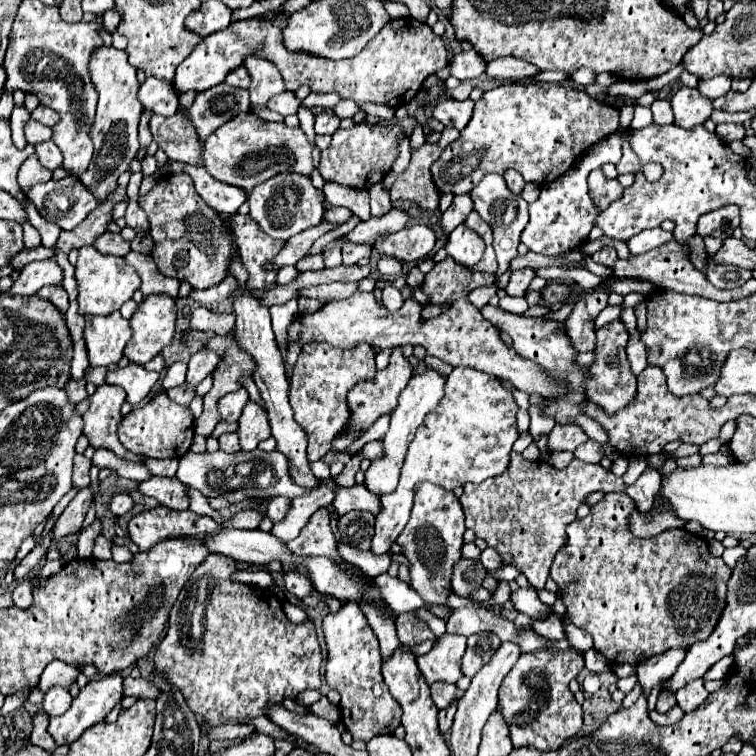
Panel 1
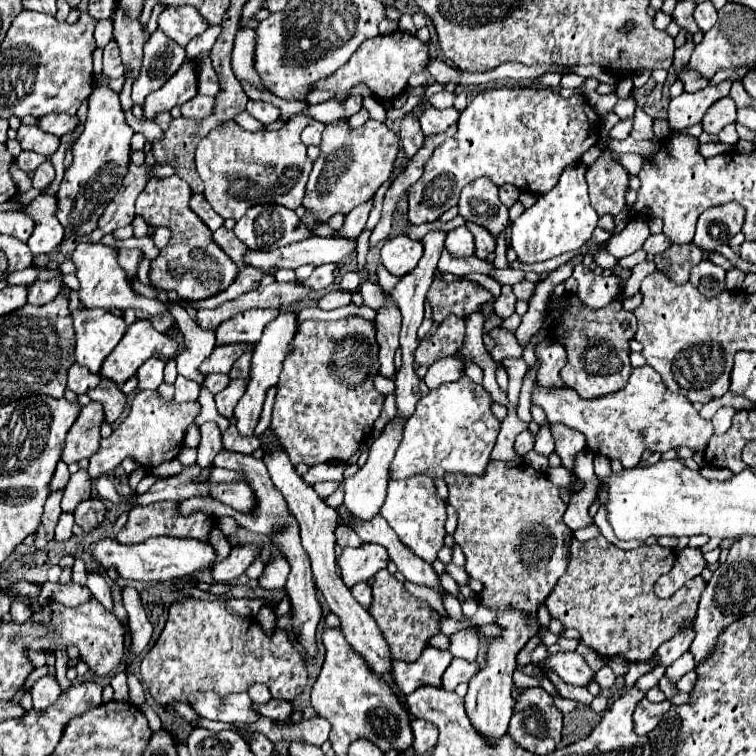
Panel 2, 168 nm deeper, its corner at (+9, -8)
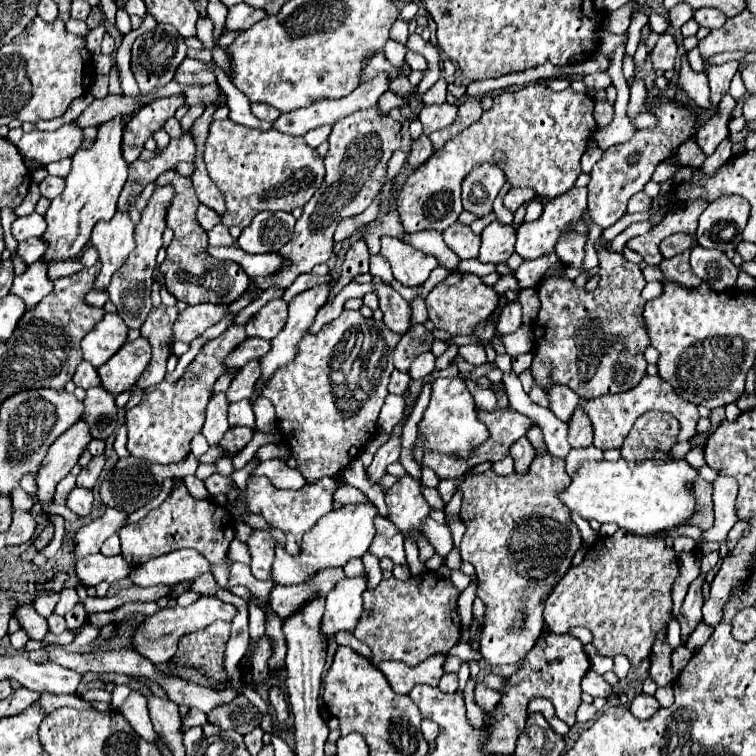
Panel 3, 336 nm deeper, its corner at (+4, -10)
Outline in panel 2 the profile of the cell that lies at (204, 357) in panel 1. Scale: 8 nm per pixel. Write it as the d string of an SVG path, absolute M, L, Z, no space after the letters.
M236 343L236 345L224 345L224 347L214 347L208 359L198 367L200 373L210 375L210 373L228 373L232 363L248 349L248 343Z

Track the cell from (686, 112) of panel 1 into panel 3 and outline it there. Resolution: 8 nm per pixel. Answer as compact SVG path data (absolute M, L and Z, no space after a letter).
M727 61L723 65L709 65L705 73L709 73L709 87L711 87L711 99L713 105L719 105L721 97L729 91L731 77L737 73L737 61Z

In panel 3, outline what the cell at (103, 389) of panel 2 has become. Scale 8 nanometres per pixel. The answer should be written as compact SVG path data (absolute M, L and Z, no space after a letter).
M103 387L87 389L83 403L85 411L81 419L89 423L89 433L93 439L107 439L117 431L117 407L111 393L107 393Z

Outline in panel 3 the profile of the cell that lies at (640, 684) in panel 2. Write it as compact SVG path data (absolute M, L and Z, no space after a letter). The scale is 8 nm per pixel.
M677 647L675 651L673 651L673 657L671 657L671 665L673 665L673 673L675 675L679 675L681 671L683 671L683 667L687 665L687 659L691 659L691 651L687 649L687 647Z

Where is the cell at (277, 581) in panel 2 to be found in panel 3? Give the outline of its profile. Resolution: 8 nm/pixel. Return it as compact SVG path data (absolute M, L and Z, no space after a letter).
M253 529L245 545L251 555L251 573L257 579L267 581L271 575L271 563L275 557L275 541L271 533L265 529Z

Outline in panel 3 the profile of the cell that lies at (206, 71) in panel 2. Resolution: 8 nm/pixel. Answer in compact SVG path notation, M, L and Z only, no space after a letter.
M185 59L181 63L181 67L177 67L173 79L177 83L185 83L185 85L209 85L209 83L217 81L205 63L195 61L195 59Z

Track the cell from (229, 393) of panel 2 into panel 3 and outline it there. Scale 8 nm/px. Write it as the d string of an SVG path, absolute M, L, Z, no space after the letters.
M253 359L235 375L235 379L227 391L227 399L231 403L241 401L241 399L251 399L255 393L255 385L257 385L259 377L261 377L261 365L257 359Z

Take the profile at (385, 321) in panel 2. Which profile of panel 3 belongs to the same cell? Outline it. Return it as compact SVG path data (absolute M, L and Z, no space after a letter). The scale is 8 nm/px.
M373 279L375 283L375 293L379 297L379 309L383 311L383 321L385 325L403 335L405 331L409 331L411 323L409 323L409 303L387 283L383 283L381 279Z

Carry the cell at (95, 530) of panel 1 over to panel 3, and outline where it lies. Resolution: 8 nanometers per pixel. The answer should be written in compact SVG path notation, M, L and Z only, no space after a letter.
M60 593L41 595L36 598L33 606L37 613L47 619L54 612L59 599Z

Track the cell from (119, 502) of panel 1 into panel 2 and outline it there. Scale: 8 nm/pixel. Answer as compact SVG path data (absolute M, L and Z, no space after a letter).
M94 497L94 499L88 499L88 501L82 501L78 505L78 509L74 511L74 517L76 517L76 523L86 531L90 533L92 529L96 529L102 521L104 521L104 513L106 513L106 505L102 499Z

